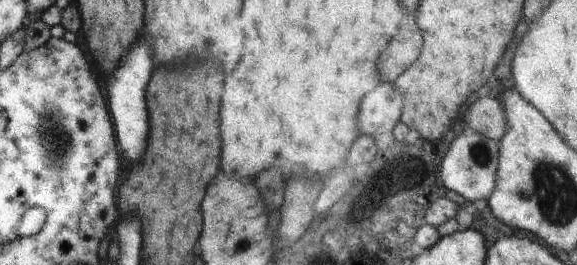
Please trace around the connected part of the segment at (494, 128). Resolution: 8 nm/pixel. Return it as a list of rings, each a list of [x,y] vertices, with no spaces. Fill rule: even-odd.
[[[497,93],[477,99],[466,112],[465,120],[476,133],[496,142],[501,140],[508,127],[503,102]]]

